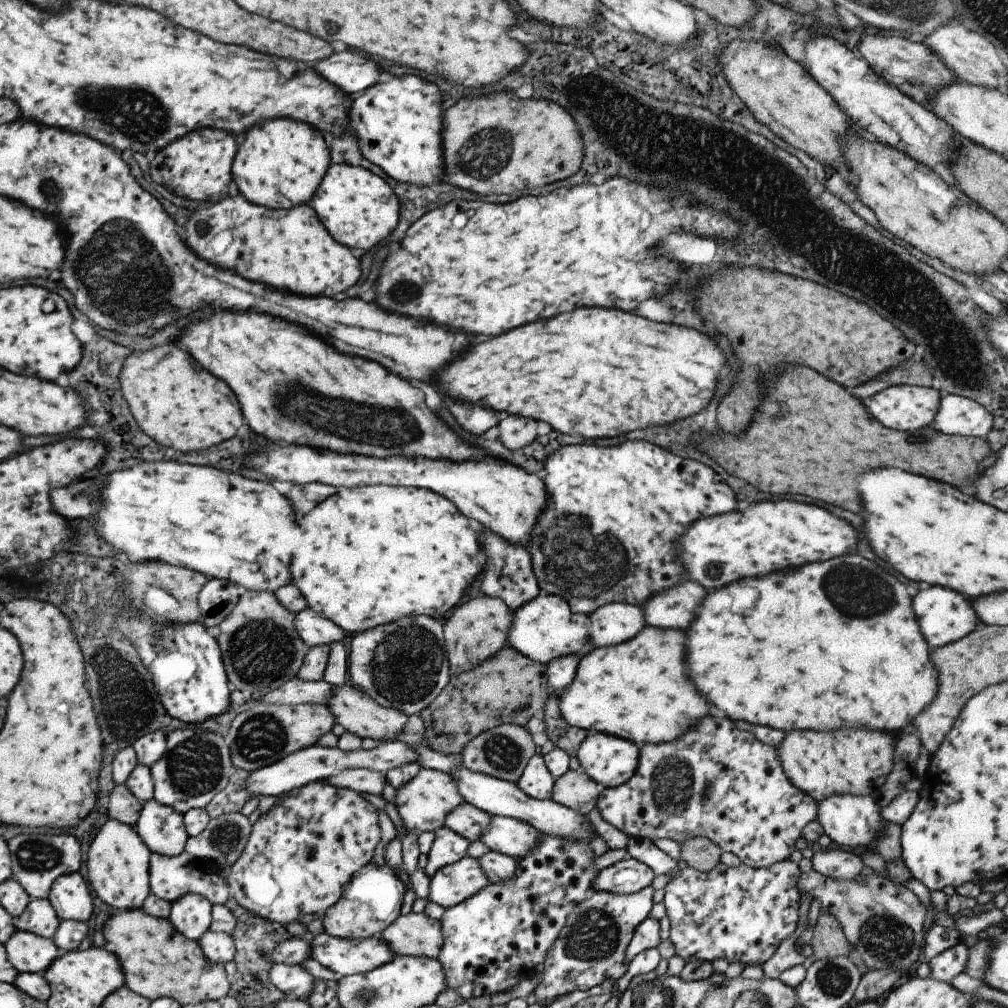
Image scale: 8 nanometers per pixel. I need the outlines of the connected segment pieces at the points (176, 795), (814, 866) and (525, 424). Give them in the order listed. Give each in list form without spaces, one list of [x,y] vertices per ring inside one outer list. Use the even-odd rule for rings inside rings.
[[[181,728],[166,734],[163,756],[150,766],[153,800],[169,806],[179,814],[189,809],[204,809],[211,798],[227,784],[235,767],[230,761],[226,738],[199,728]]]
[[[814,847],[814,853],[810,860],[811,869],[814,872],[842,881],[855,877],[861,870],[861,867],[864,866],[860,862],[859,856],[849,852],[849,850],[839,850],[839,848],[826,850]]]
[[[519,416],[501,418],[497,430],[499,430],[498,438],[507,450],[523,448],[525,444],[535,440],[535,422],[529,418],[519,418]]]

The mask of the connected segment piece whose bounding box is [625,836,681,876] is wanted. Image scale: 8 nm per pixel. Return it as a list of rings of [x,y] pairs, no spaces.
[[[627,836],[627,844],[625,844],[625,852],[631,859],[640,861],[645,864],[654,875],[669,874],[675,868],[681,866],[680,862],[669,858],[667,854],[661,852],[653,841],[647,839],[635,839]]]

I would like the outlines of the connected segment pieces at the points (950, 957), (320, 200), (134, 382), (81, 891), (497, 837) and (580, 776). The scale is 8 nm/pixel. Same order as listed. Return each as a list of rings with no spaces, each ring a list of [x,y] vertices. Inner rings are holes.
[[[963,942],[937,954],[927,962],[929,979],[950,984],[951,980],[963,972],[967,963],[967,948]]]
[[[347,163],[329,165],[309,204],[331,238],[365,252],[385,241],[399,222],[399,204],[391,187],[371,170]]]
[[[163,344],[149,350],[132,347],[132,353],[123,360],[118,380],[121,396],[125,398],[137,426],[161,446],[175,448],[181,452],[202,451],[231,438],[242,424],[241,410],[233,392],[207,370],[201,370],[189,353],[178,345]]]
[[[79,873],[55,878],[50,885],[46,900],[59,920],[86,922],[92,914],[90,892]]]
[[[493,815],[490,818],[487,830],[479,838],[489,851],[518,859],[539,846],[539,832],[530,824],[511,817]]]
[[[568,769],[554,779],[550,799],[579,814],[587,814],[595,807],[602,788],[583,771]]]

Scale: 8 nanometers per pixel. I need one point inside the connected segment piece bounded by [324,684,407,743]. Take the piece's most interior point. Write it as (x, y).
(352, 709)

